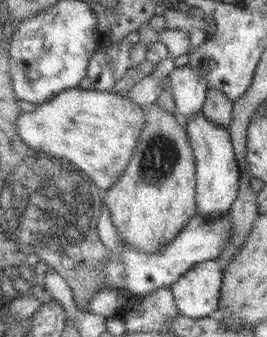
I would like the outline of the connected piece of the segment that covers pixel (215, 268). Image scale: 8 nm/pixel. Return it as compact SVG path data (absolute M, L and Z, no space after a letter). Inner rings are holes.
M221 260L205 261L190 269L171 286L180 315L205 318L220 309L225 266Z

